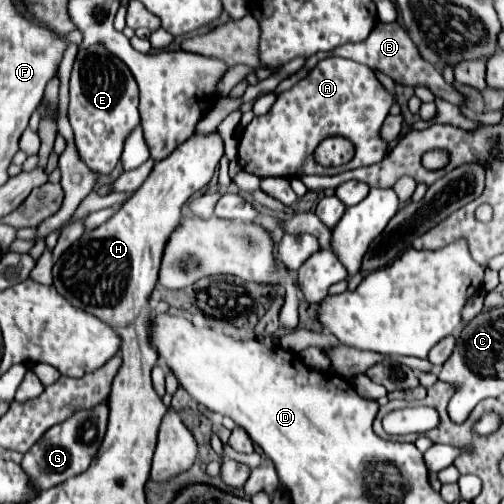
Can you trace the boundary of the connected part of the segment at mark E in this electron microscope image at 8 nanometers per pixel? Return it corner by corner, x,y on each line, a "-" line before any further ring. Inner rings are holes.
102,44
78,50
70,76
70,106
68,120
74,128
80,160
94,172
110,174
120,160
122,146
132,128
140,124
138,86
122,60
106,52

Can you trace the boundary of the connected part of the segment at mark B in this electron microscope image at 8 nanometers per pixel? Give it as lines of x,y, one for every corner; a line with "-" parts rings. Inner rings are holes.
378,22
378,24
374,26
374,30
370,32
370,36
368,36
364,42
358,42
358,44
344,44
344,46
332,50
332,52
318,52
314,58
306,60
304,68
300,68
296,74
292,74
292,76
288,76
286,80
282,80
282,82
278,84
278,88
276,88
276,94
284,92
284,90
290,90
290,88
292,88
298,80
302,80
320,60
324,60
324,58
328,58
328,56
340,56
340,58
348,58
348,60
366,64
366,66
370,66
372,70
378,70
378,72
384,72
386,76
390,76
396,84
402,84
402,86
424,86
424,88
428,88
436,98
442,98
442,100
452,102
452,104
456,104
456,106
462,104
462,96
460,96
450,84
444,82
442,74
440,74
434,66
430,68
430,64
420,58
420,54
418,54
418,50
416,50
414,42
410,40
410,36
406,34
406,30
404,30
398,22
392,22
392,24
382,24
382,22

